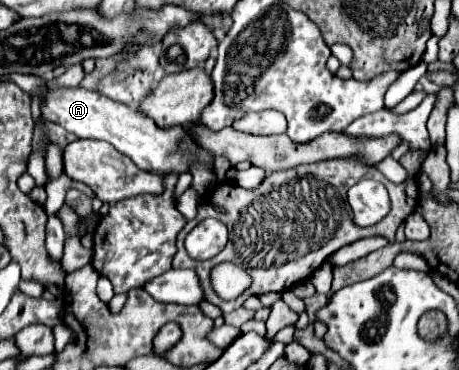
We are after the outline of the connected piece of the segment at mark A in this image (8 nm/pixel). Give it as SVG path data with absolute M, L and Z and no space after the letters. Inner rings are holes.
M43 83L39 101L41 101L41 115L45 121L57 123L65 127L69 133L83 137L83 139L97 139L97 141L111 143L117 151L127 155L143 171L151 171L159 175L173 173L173 171L181 173L181 171L187 171L187 167L183 167L187 159L199 157L205 161L213 161L211 153L193 145L183 135L183 127L159 129L155 127L151 119L147 119L135 107L127 107L123 103L107 99L105 95L99 95L97 91L83 89L83 87L51 89L47 83Z

